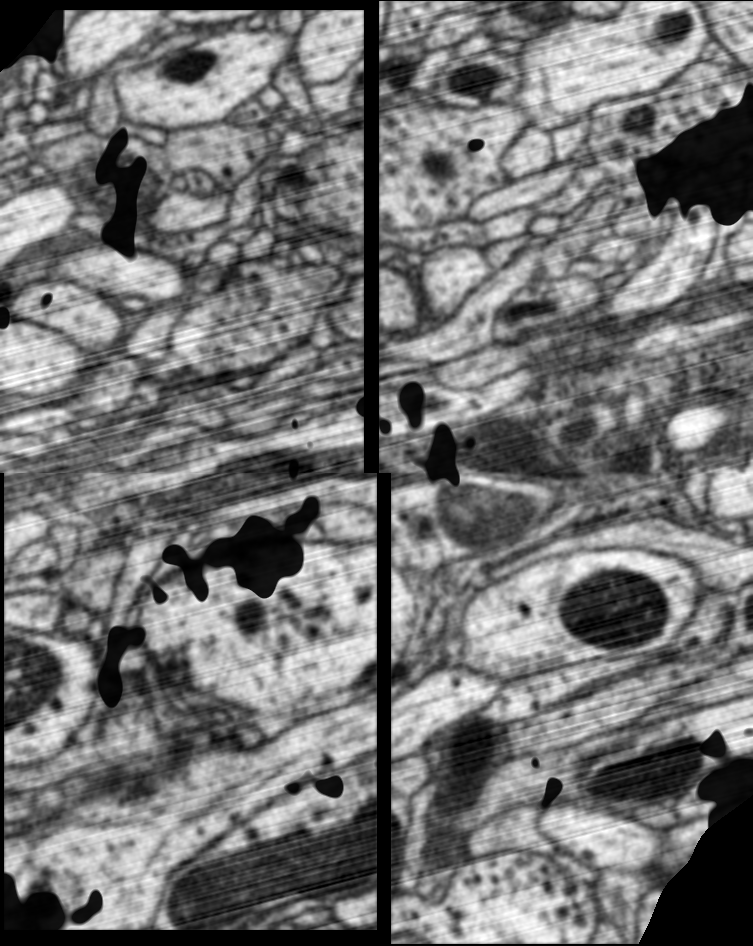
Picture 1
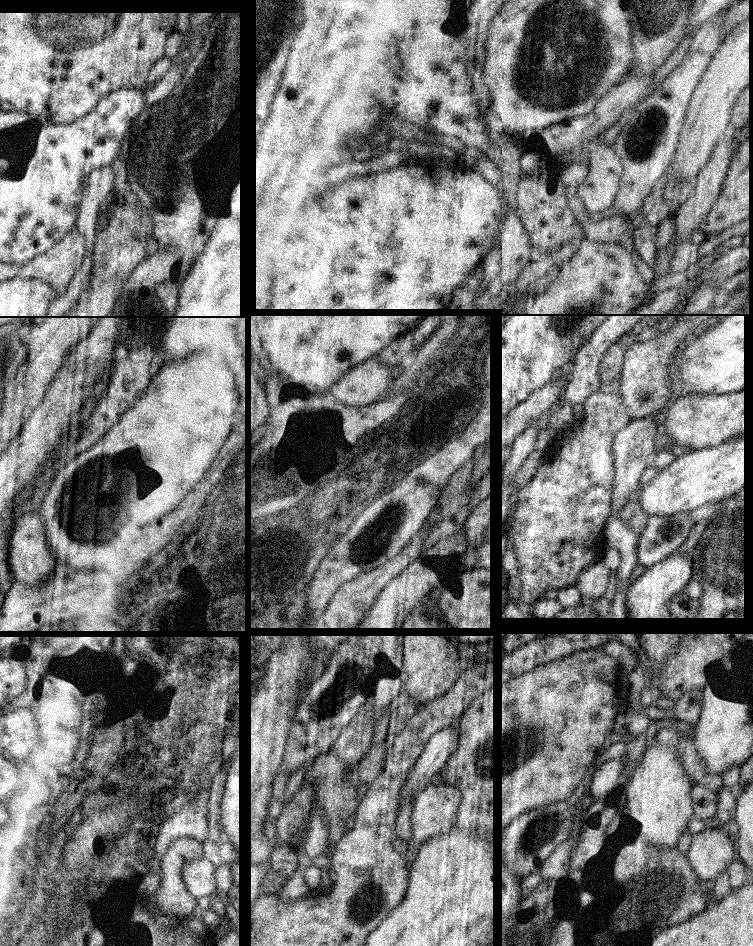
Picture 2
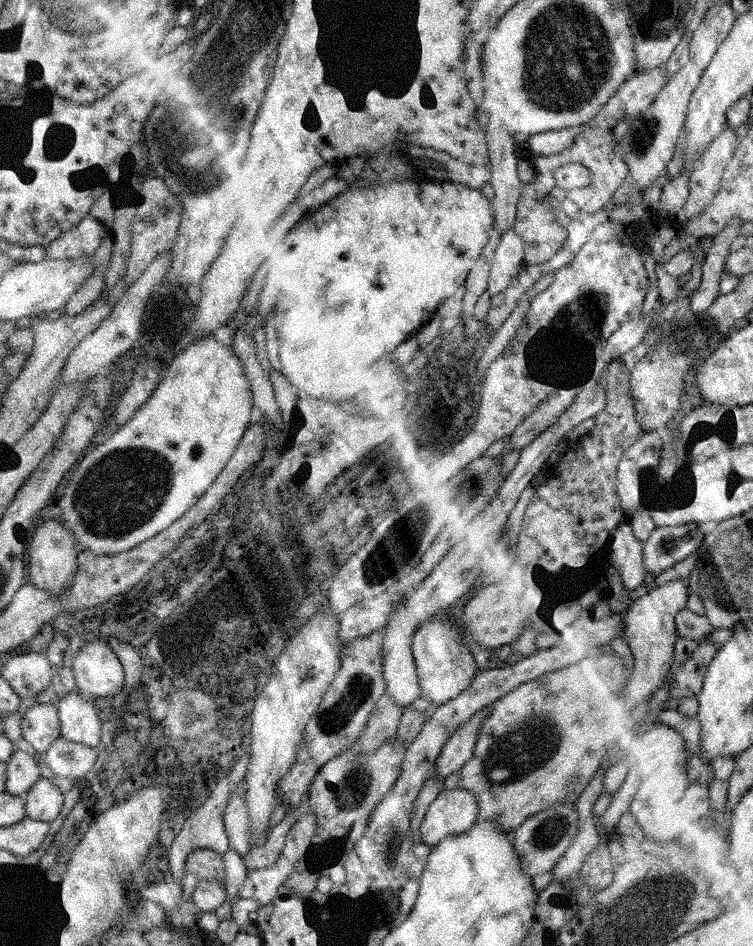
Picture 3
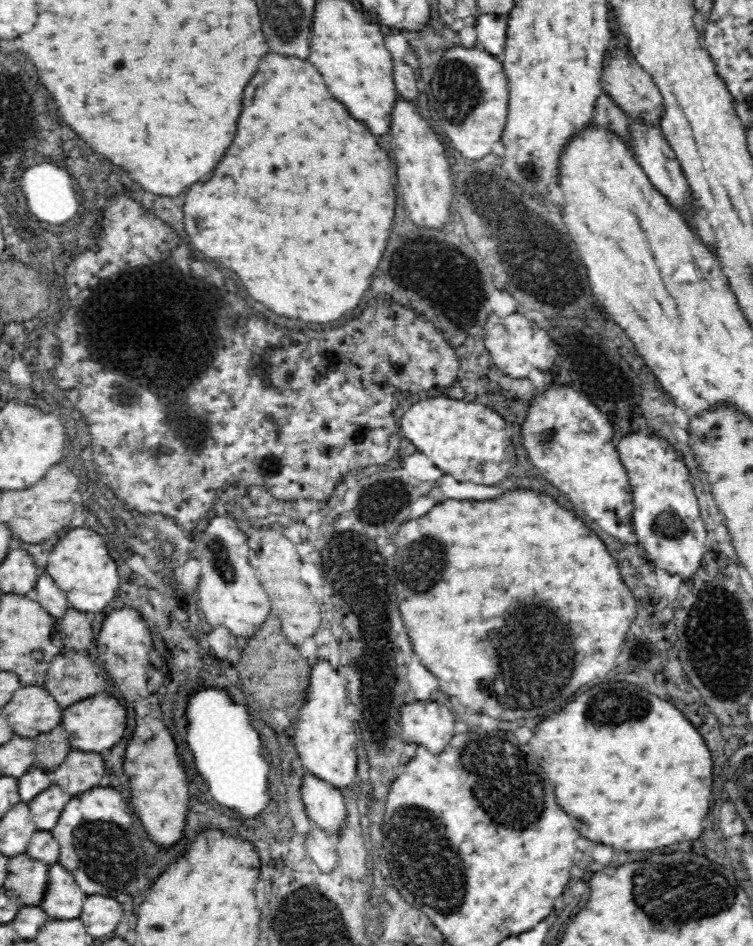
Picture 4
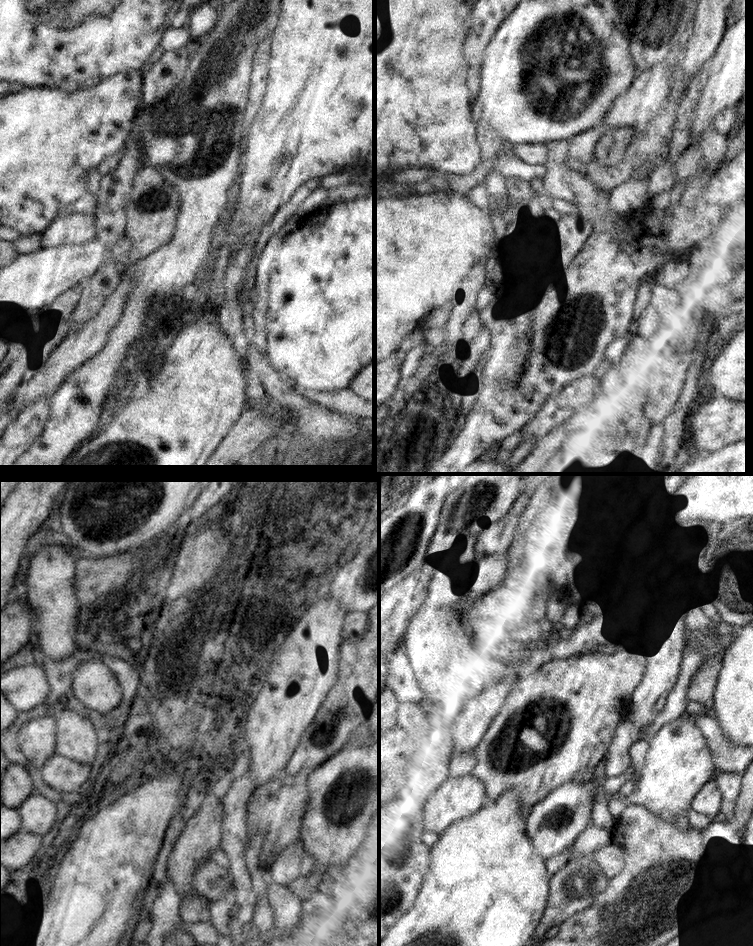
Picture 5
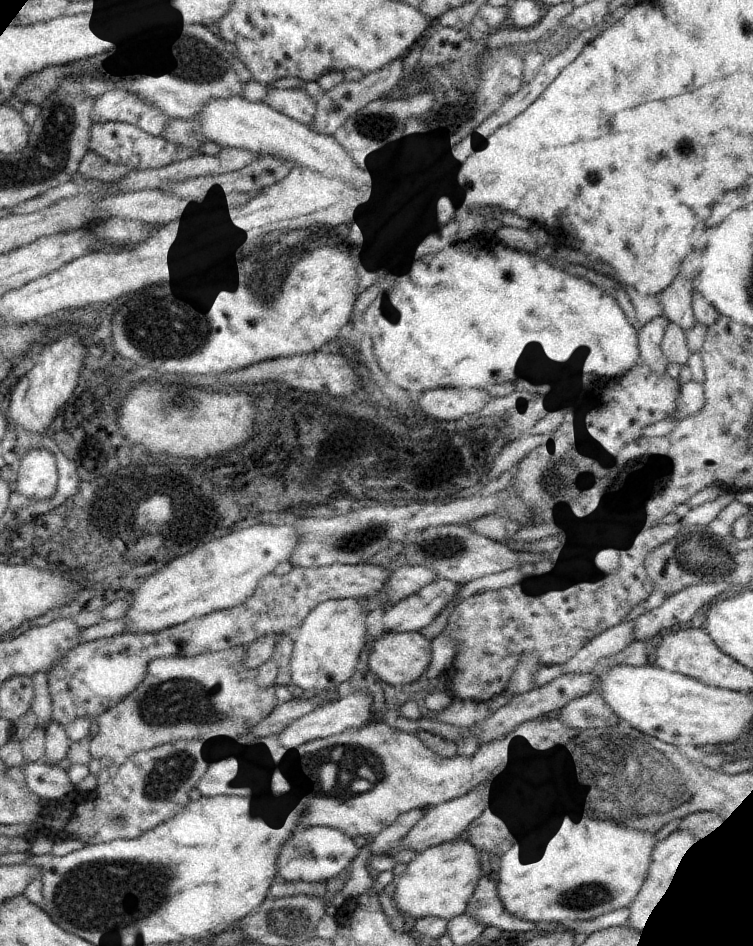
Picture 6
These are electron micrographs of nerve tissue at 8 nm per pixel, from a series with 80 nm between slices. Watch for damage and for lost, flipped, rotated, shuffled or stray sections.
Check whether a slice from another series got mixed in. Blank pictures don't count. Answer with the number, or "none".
4

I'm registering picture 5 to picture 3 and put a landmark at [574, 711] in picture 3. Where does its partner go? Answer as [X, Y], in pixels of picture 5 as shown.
[577, 702]

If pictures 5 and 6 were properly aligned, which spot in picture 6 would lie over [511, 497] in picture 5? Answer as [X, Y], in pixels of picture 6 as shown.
[474, 567]

